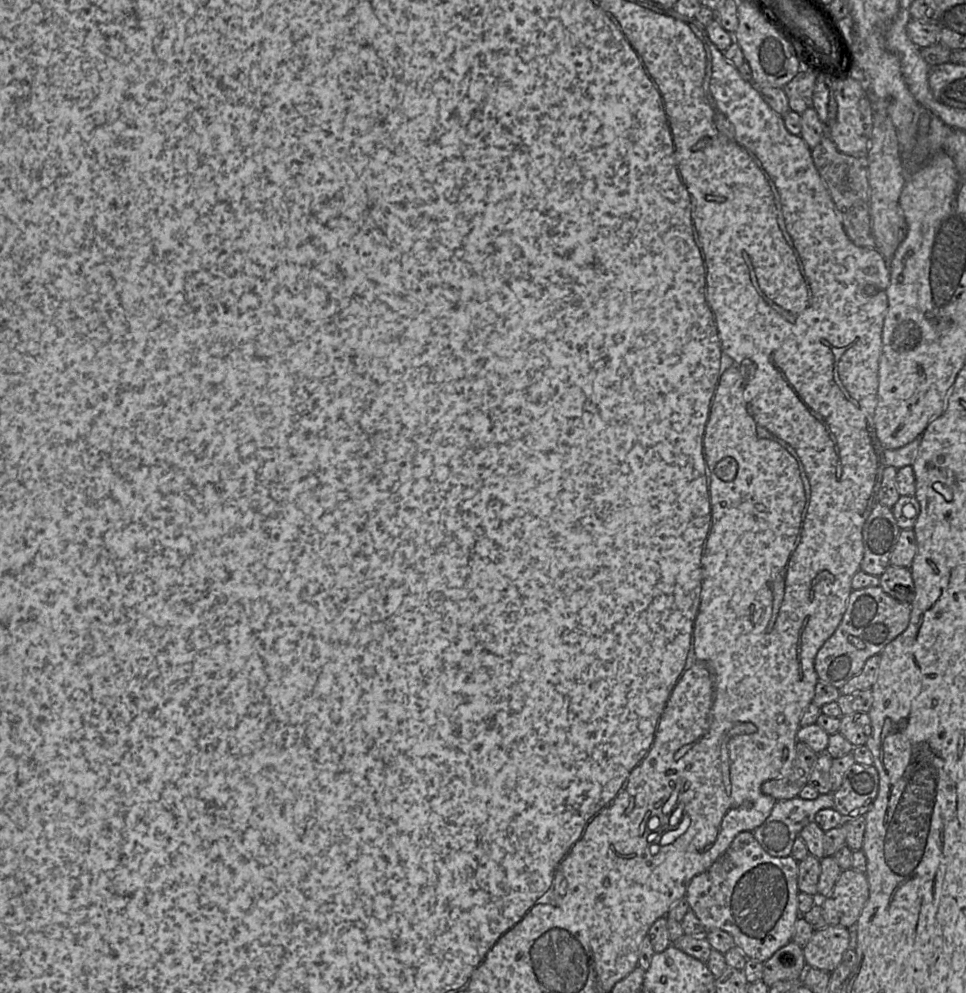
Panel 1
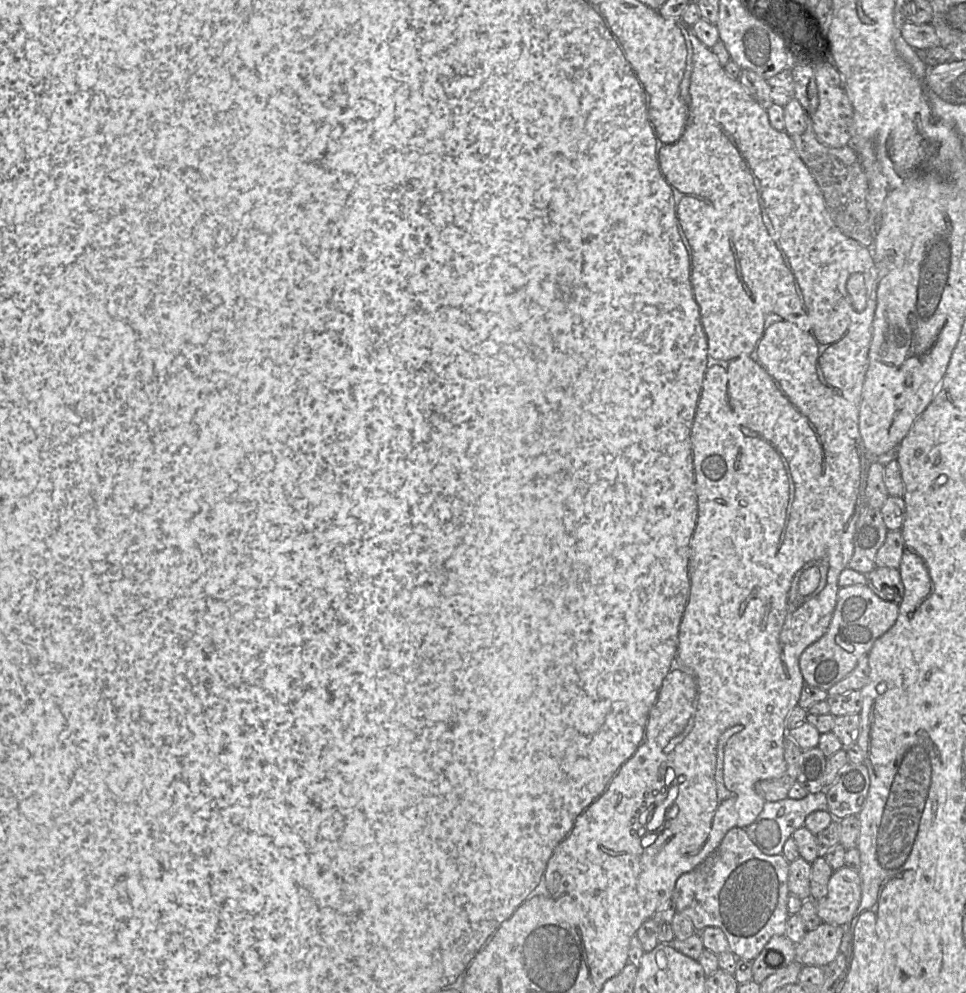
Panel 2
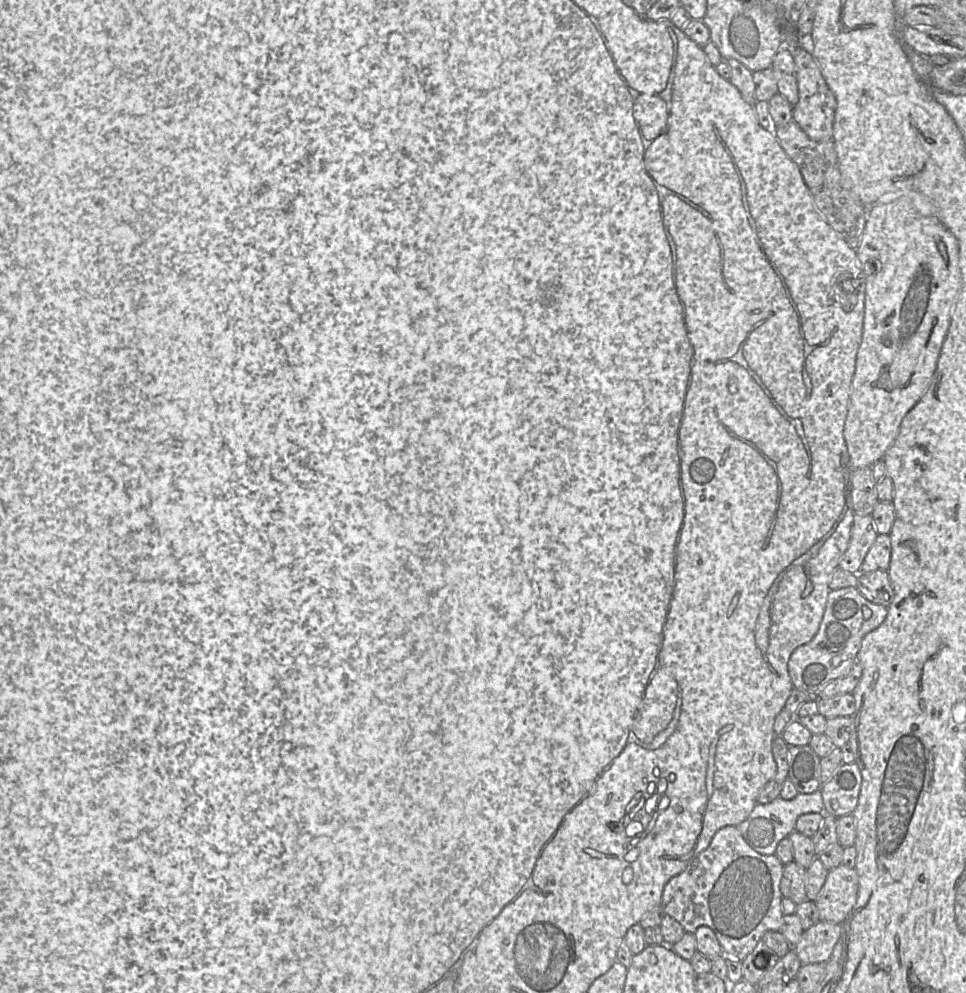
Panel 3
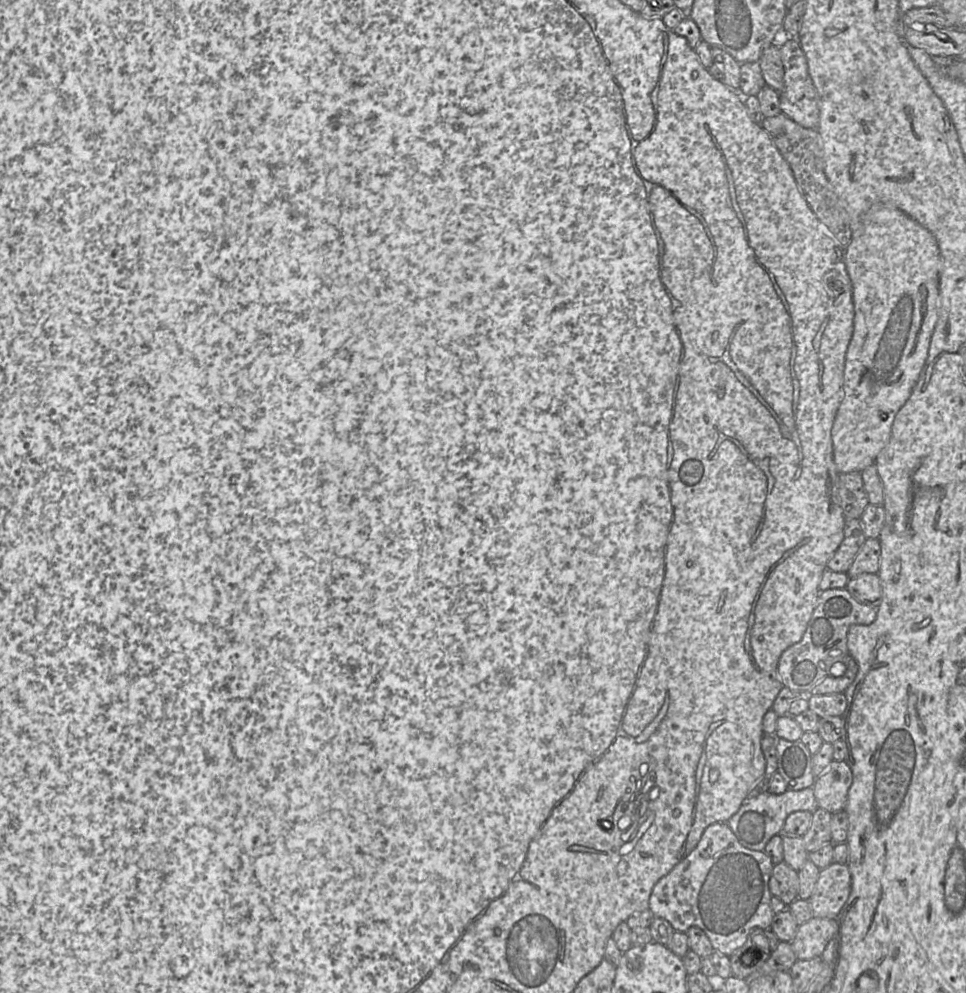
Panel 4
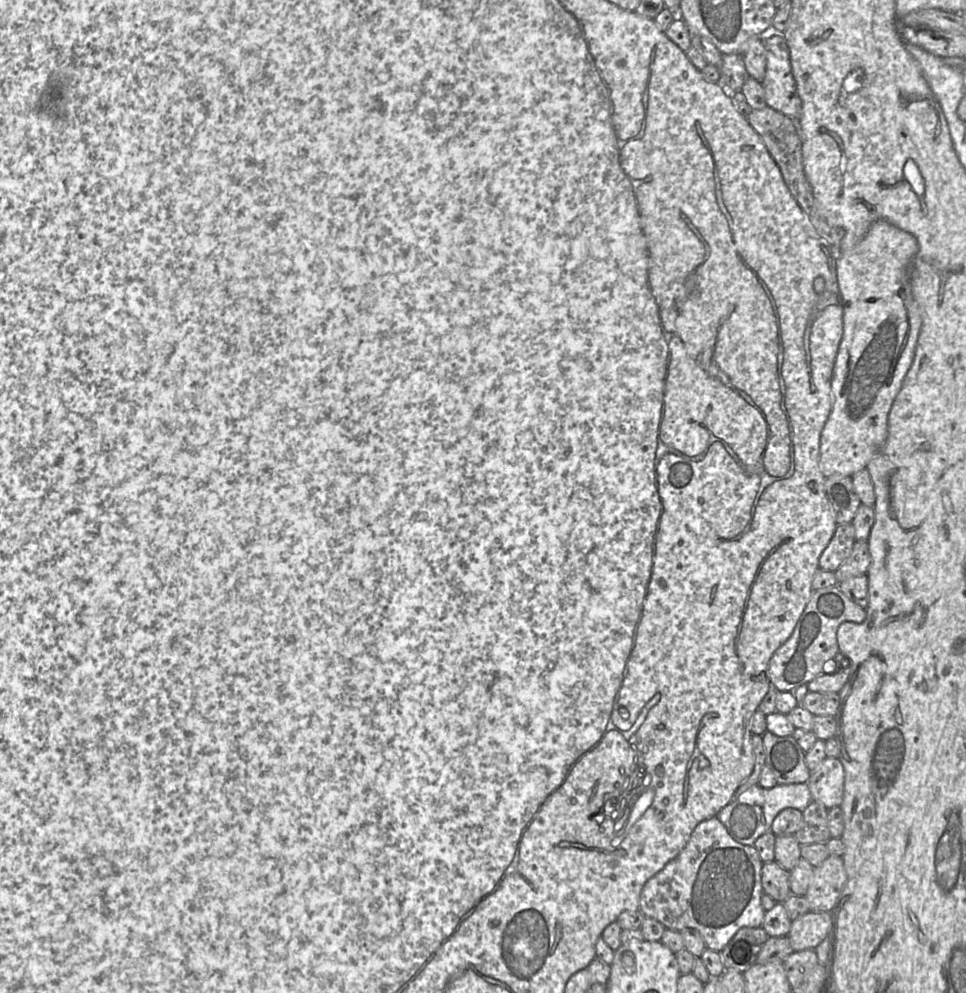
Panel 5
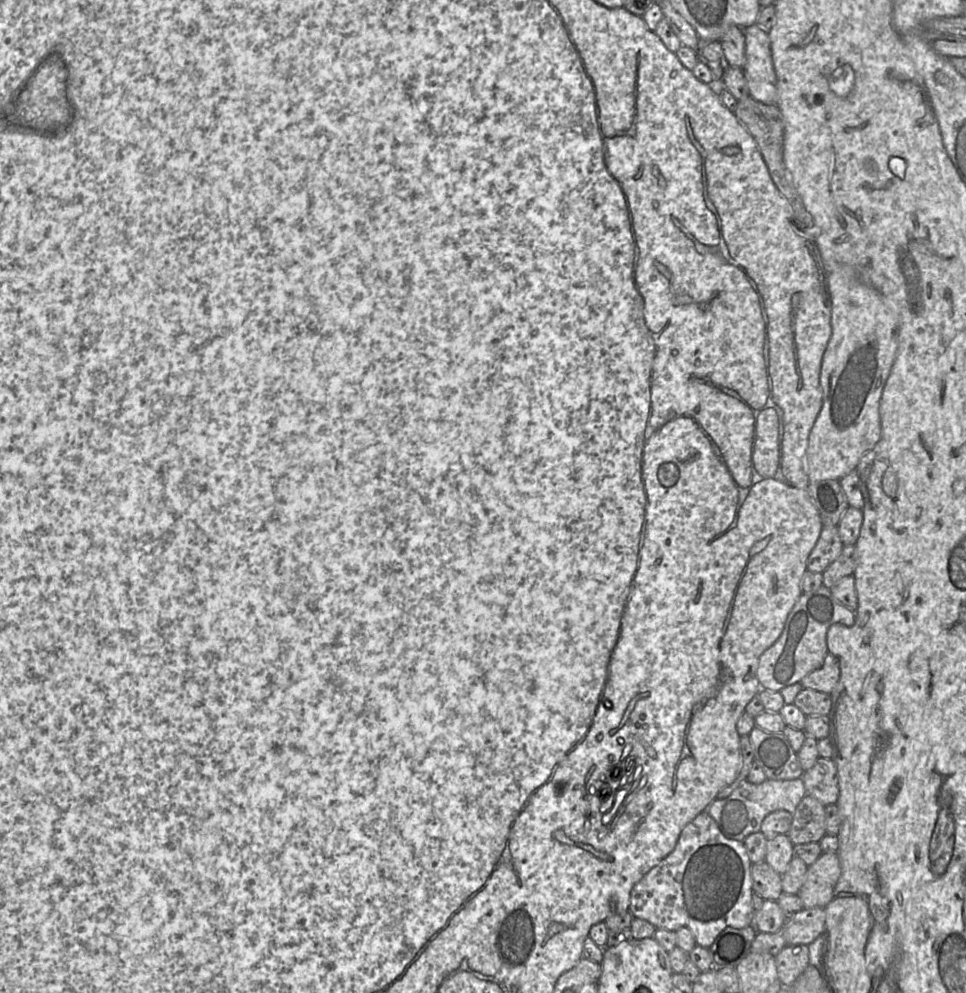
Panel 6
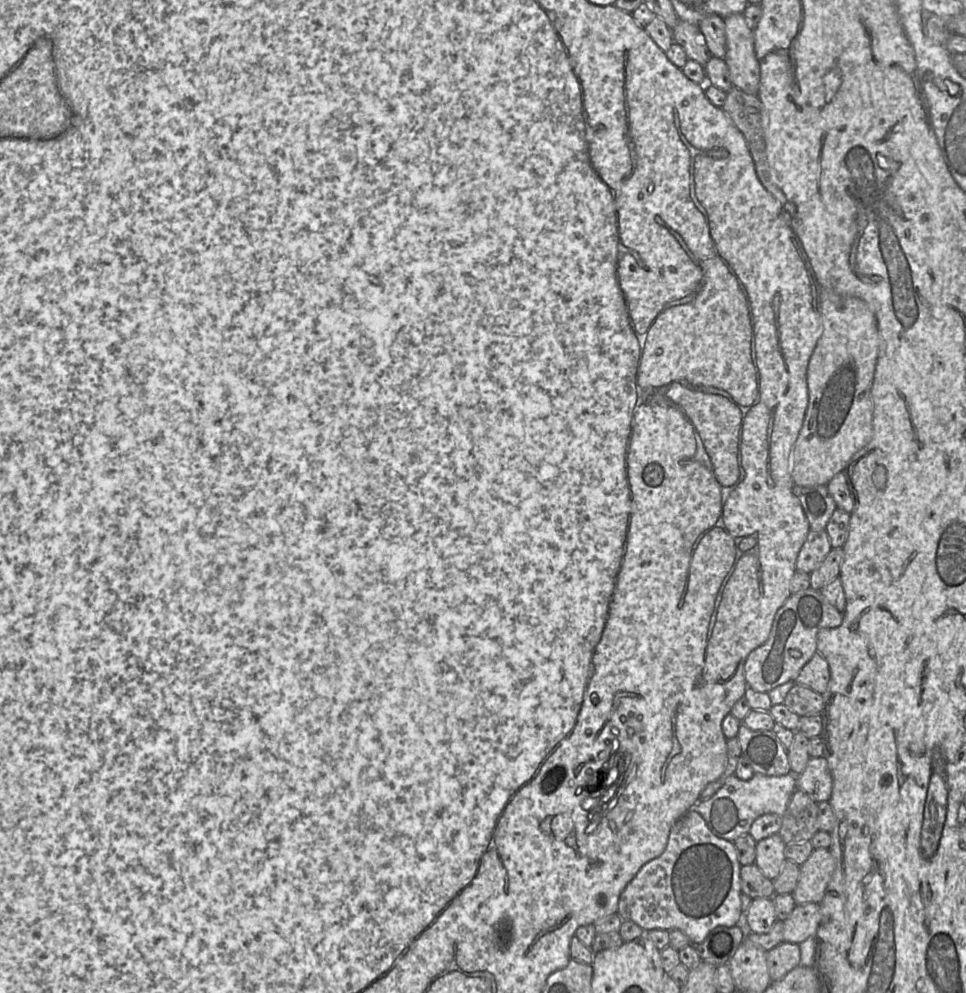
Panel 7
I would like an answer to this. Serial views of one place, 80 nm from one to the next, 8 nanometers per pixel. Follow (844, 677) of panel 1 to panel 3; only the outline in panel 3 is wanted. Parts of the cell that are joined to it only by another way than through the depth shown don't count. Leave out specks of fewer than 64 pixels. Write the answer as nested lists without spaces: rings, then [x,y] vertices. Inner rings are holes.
[[[857,587],[831,590],[818,632],[813,639],[796,648],[788,661],[788,672],[794,688],[818,693],[830,681],[847,675],[857,657],[863,638],[886,619],[888,608],[875,604]]]

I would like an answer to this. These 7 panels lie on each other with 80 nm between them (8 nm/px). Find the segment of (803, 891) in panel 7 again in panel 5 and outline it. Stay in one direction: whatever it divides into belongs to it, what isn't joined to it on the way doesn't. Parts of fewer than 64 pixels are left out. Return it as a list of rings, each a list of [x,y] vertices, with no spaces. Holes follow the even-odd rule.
[[[830,855],[814,867],[805,898],[810,911],[832,912],[847,882],[842,857]]]

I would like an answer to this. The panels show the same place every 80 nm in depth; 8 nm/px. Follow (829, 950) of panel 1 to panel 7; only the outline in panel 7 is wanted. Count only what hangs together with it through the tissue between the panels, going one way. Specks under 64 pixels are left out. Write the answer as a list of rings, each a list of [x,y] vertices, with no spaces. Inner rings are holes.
[[[819,903],[798,904],[791,914],[783,920],[785,942],[800,944],[814,937],[821,921]]]

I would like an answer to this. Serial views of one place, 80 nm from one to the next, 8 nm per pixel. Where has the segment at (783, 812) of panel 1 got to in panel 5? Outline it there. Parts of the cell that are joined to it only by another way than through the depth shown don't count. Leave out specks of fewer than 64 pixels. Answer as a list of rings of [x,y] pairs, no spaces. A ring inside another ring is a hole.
[[[807,783],[777,784],[773,788],[753,785],[739,793],[715,817],[725,826],[734,840],[743,845],[753,846],[760,836],[770,831],[773,820],[780,811],[786,808],[804,811],[812,800]]]

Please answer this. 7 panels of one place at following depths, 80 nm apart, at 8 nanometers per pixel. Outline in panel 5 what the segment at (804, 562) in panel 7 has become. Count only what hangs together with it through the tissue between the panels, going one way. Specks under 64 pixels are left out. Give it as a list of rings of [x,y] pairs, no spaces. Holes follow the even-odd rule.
[[[852,523],[837,525],[831,541],[819,558],[819,569],[835,572],[851,554],[856,541]]]

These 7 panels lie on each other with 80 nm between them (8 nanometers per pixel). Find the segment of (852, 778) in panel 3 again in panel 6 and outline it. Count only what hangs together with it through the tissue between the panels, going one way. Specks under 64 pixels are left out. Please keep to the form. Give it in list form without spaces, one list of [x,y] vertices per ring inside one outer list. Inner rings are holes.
[[[819,757],[815,765],[802,775],[807,795],[820,801],[824,806],[836,804],[839,798],[838,772],[835,762],[831,758]]]

